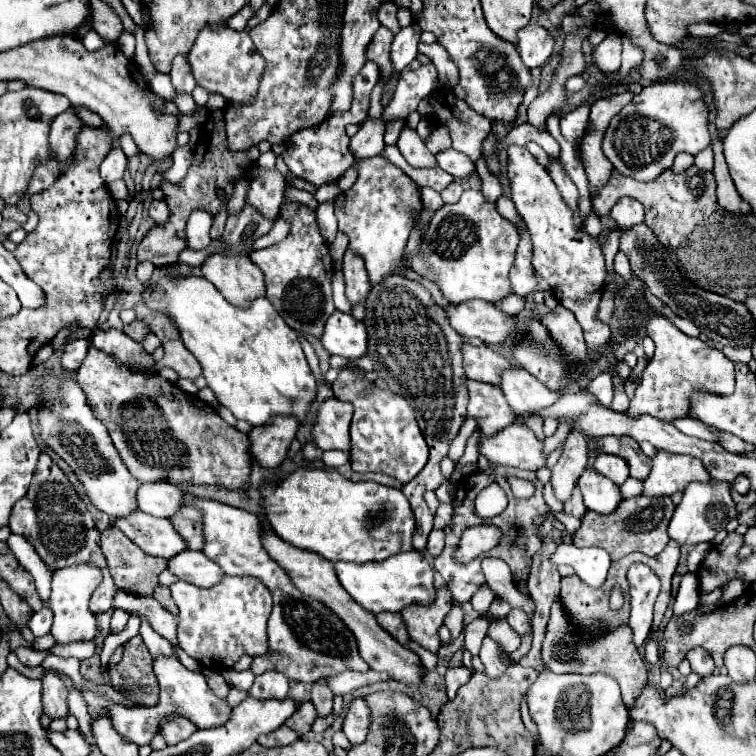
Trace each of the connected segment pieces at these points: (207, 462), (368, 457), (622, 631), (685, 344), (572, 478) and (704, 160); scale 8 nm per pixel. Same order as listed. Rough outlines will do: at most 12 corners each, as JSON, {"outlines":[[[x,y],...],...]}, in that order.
{"outlines":[[[90,346],[78,384],[138,482],[246,486],[248,436]],[[346,364],[350,466],[410,482],[428,462],[412,406]],[[558,598],[542,660],[556,674],[608,674],[628,708],[648,670],[632,628],[584,642]],[[628,300],[656,344],[628,416],[690,416],[694,390],[732,394],[734,362]],[[572,430],[552,468],[552,488],[566,502],[586,468],[586,436]],[[710,148],[696,154],[694,166],[712,170],[714,154]]]}

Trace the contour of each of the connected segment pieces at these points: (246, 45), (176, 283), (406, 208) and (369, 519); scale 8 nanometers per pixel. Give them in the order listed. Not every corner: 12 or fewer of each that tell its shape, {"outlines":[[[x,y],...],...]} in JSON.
{"outlines":[[[204,26],[188,54],[198,86],[250,104],[264,58],[248,32]],[[206,278],[146,290],[238,420],[304,424],[316,398],[298,334],[266,298]],[[384,156],[356,160],[334,200],[370,286],[404,274],[414,182]],[[298,468],[260,492],[272,530],[324,560],[414,550],[402,490]]]}

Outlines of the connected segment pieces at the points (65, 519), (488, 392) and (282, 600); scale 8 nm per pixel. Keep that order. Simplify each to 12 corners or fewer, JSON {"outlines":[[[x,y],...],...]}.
{"outlines":[[[40,454],[8,528],[50,572],[98,564],[92,614],[114,608],[118,588],[84,500]],[[468,380],[468,414],[484,436],[516,422],[498,386]],[[204,512],[204,554],[270,590],[268,654],[252,672],[316,682],[368,672],[354,634],[262,546],[252,512]]]}

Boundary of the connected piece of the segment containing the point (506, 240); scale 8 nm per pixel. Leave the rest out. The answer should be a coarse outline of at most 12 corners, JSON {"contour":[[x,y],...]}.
{"contour":[[482,192],[438,210],[412,270],[450,302],[512,294],[518,232]]}

